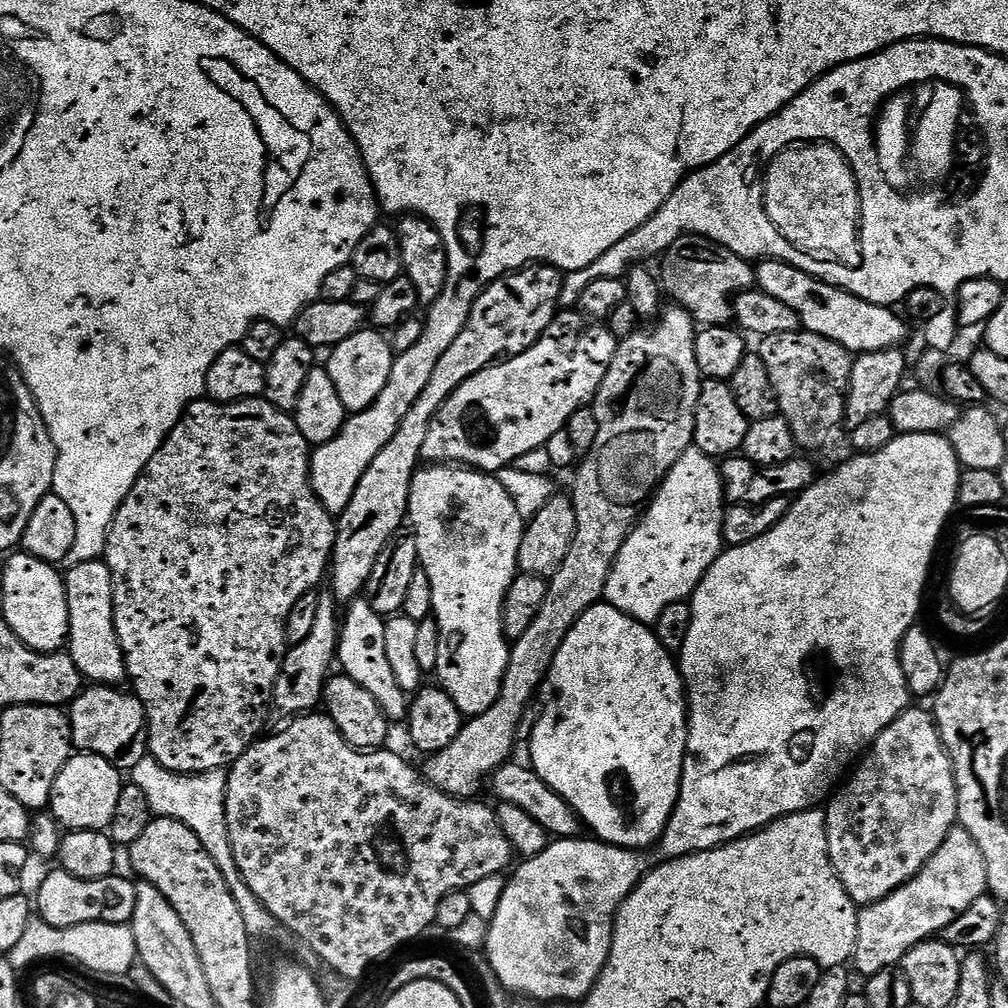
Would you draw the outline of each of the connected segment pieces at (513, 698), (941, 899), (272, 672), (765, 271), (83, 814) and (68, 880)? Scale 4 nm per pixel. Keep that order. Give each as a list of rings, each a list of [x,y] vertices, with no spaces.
[[[665,307],[655,323],[648,326],[653,328],[637,330],[632,336],[627,336],[625,340],[617,343],[614,358],[606,370],[606,378],[602,378],[602,386],[596,391],[594,407],[598,418],[598,438],[594,438],[594,446],[579,461],[575,469],[576,485],[570,489],[572,505],[576,511],[574,542],[562,566],[558,566],[547,581],[542,606],[534,614],[534,622],[530,622],[530,626],[526,626],[526,634],[522,634],[522,638],[518,638],[511,645],[500,697],[494,702],[494,706],[490,706],[490,710],[471,717],[458,734],[458,738],[454,738],[454,742],[446,746],[446,750],[431,753],[425,759],[428,761],[422,764],[424,779],[447,796],[479,797],[480,787],[483,784],[485,787],[492,773],[513,759],[512,747],[518,744],[516,731],[522,714],[528,704],[537,699],[536,691],[551,673],[552,663],[566,634],[576,625],[576,619],[583,612],[604,600],[610,570],[626,538],[636,527],[642,509],[660,487],[664,475],[671,470],[674,462],[678,462],[678,458],[682,458],[682,454],[693,447],[696,407],[702,383],[696,353],[698,325],[685,308],[671,307]]]
[[[955,827],[952,833],[946,838],[946,842],[942,842],[942,846],[938,846],[938,850],[930,862],[926,862],[926,866],[914,878],[910,878],[910,882],[906,882],[898,890],[894,890],[894,894],[890,894],[886,898],[882,898],[873,904],[865,904],[858,912],[858,938],[856,939],[856,950],[854,953],[854,965],[861,972],[864,978],[878,974],[887,968],[897,967],[903,961],[904,955],[908,953],[916,944],[921,944],[923,940],[931,940],[937,934],[943,933],[946,926],[950,926],[950,922],[954,922],[954,918],[958,918],[958,914],[962,914],[962,910],[966,910],[966,906],[971,906],[973,902],[978,902],[980,896],[988,892],[988,879],[986,878],[986,862],[982,858],[982,850],[978,850],[978,842],[974,842],[974,838],[970,838],[970,834],[962,827]]]
[[[201,398],[189,404],[182,414],[182,418],[174,426],[174,430],[164,439],[160,449],[150,458],[150,462],[144,467],[144,473],[137,478],[130,494],[122,502],[118,514],[112,523],[112,529],[108,532],[108,545],[103,554],[103,559],[112,571],[112,585],[114,586],[114,622],[116,623],[116,633],[120,649],[124,651],[124,665],[128,667],[128,680],[130,681],[131,691],[144,704],[144,709],[148,715],[148,751],[158,763],[166,766],[166,770],[171,772],[183,772],[185,774],[195,774],[198,772],[215,772],[227,769],[234,761],[244,753],[248,747],[265,731],[264,711],[270,708],[272,691],[276,685],[276,679],[280,673],[280,667],[284,661],[286,651],[286,641],[284,639],[284,627],[288,621],[290,610],[294,610],[294,602],[302,598],[302,594],[313,591],[317,587],[316,583],[320,579],[325,579],[326,573],[330,568],[332,551],[336,545],[336,526],[337,521],[333,513],[324,509],[324,503],[316,497],[316,491],[312,489],[312,457],[310,446],[306,438],[302,438],[302,430],[298,430],[295,415],[278,410],[267,398],[257,398],[255,400],[239,400],[233,404],[218,404],[211,398]]]
[[[761,260],[755,265],[756,284],[759,291],[770,294],[770,298],[778,298],[785,306],[790,306],[794,314],[798,314],[801,329],[805,332],[813,332],[838,346],[842,346],[849,354],[863,354],[865,352],[880,352],[884,348],[895,348],[903,345],[903,340],[908,336],[908,328],[905,317],[893,310],[891,307],[866,302],[854,294],[850,294],[844,287],[837,286],[820,276],[806,274],[803,268],[795,268],[781,260]]]
[[[74,754],[62,766],[52,791],[50,814],[60,823],[61,829],[77,832],[94,830],[102,832],[114,822],[114,810],[118,807],[118,794],[122,794],[125,781],[120,780],[121,769],[106,758],[91,754]]]
[[[55,870],[40,884],[34,895],[34,908],[39,919],[55,928],[73,928],[83,924],[128,924],[138,900],[137,881],[127,880],[121,874],[106,878],[74,878],[74,874]]]

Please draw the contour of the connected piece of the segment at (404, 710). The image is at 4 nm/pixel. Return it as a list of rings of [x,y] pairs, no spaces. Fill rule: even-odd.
[[[357,598],[347,605],[340,630],[340,646],[338,649],[338,664],[341,664],[343,675],[348,676],[362,690],[366,690],[374,697],[374,702],[383,710],[389,721],[407,721],[409,693],[398,686],[394,678],[394,670],[390,670],[390,661],[386,659],[386,620],[370,606],[366,598]]]

